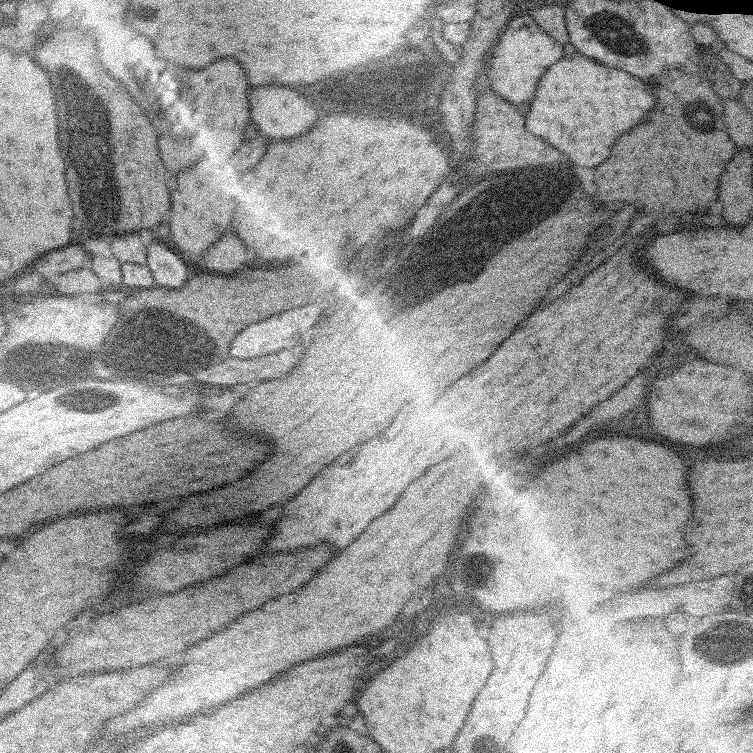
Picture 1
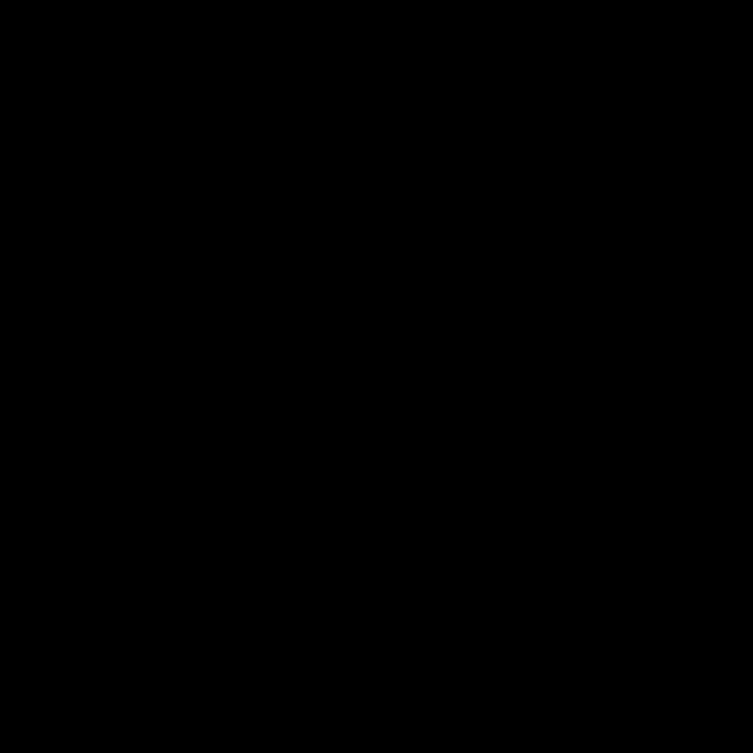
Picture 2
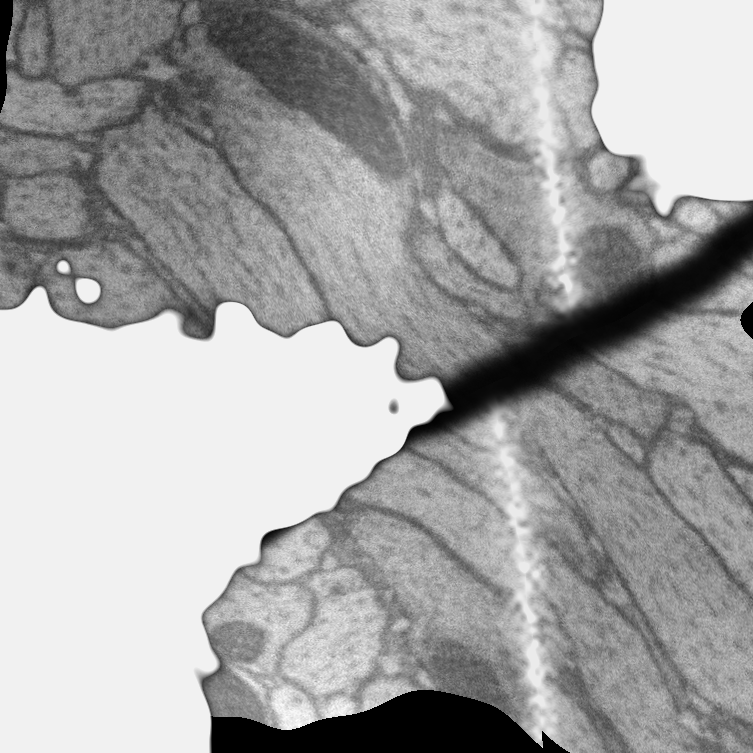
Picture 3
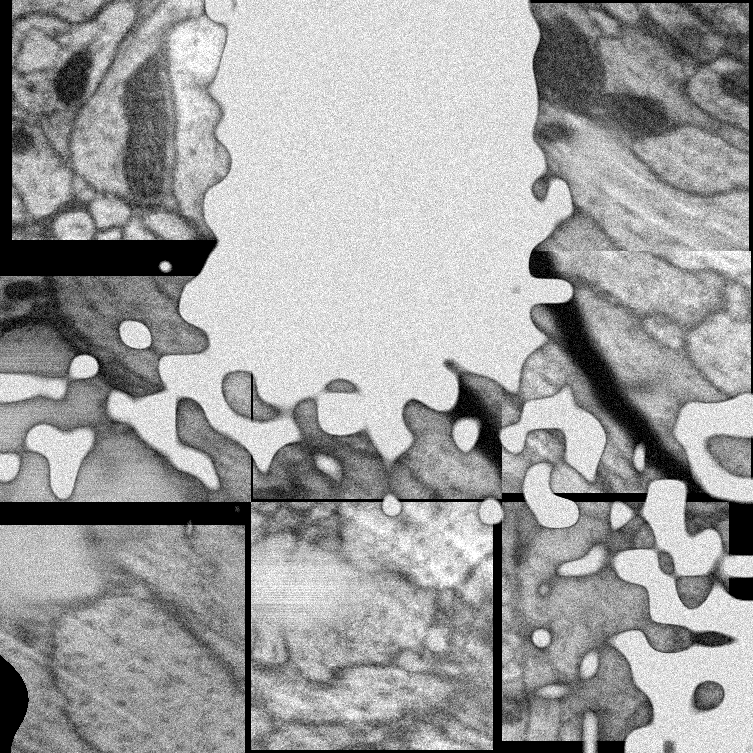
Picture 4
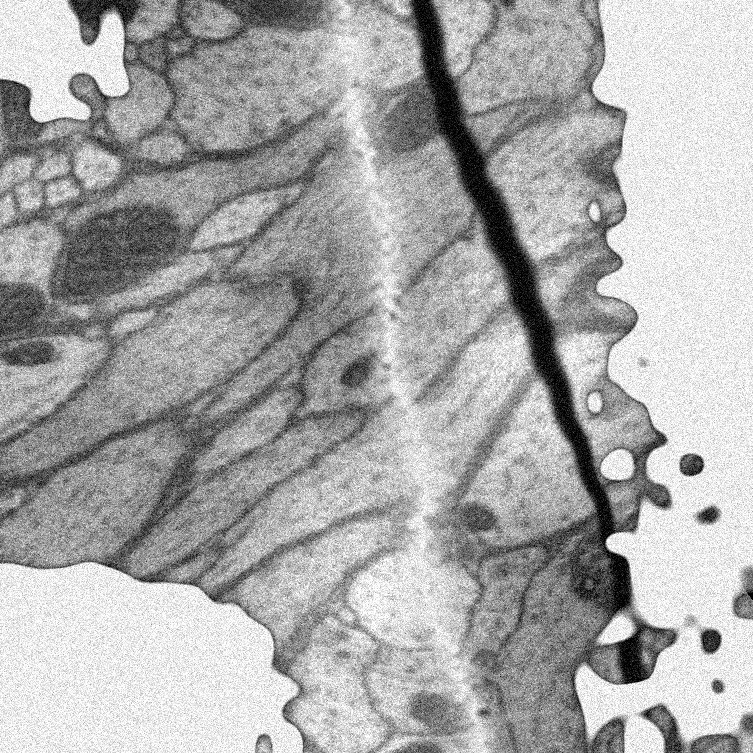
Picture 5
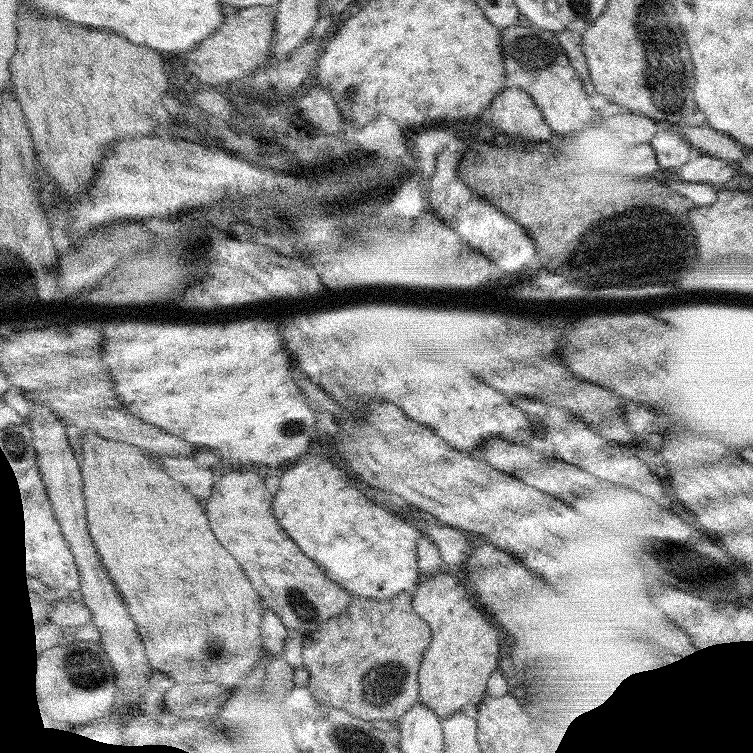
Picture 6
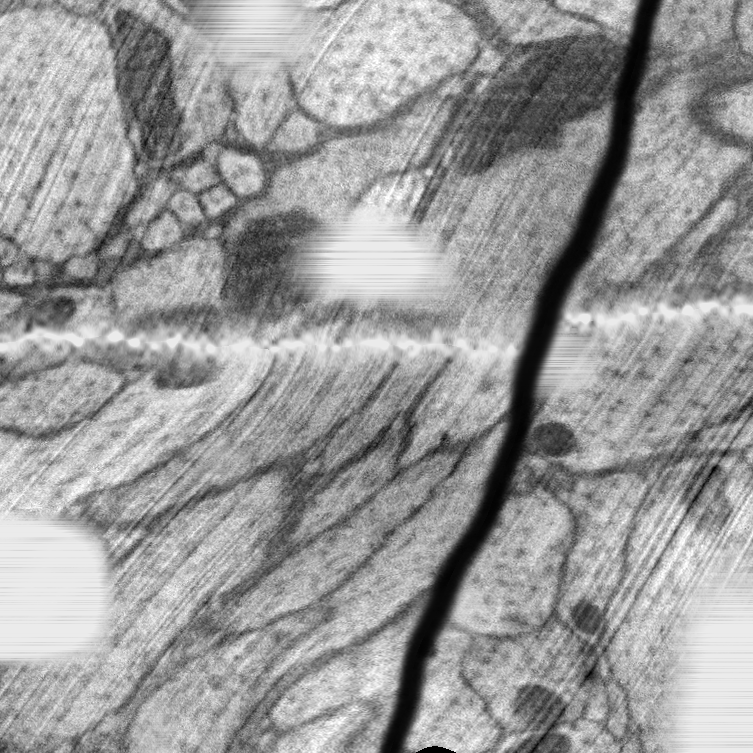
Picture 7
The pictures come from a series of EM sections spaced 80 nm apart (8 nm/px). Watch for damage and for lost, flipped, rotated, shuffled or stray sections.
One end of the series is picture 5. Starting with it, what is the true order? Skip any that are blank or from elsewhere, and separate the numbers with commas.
5, 7, 1, 3, 4, 6

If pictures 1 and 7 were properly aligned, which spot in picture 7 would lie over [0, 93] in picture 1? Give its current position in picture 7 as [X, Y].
[66, 50]

